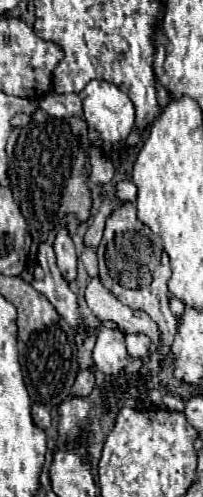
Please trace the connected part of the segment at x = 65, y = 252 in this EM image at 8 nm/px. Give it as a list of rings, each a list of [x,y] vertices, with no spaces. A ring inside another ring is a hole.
[[[60,228],[54,240],[54,252],[56,252],[56,260],[58,260],[58,268],[62,272],[62,276],[72,282],[76,278],[76,268],[78,268],[78,256],[74,250],[74,242],[68,234],[68,228]]]

